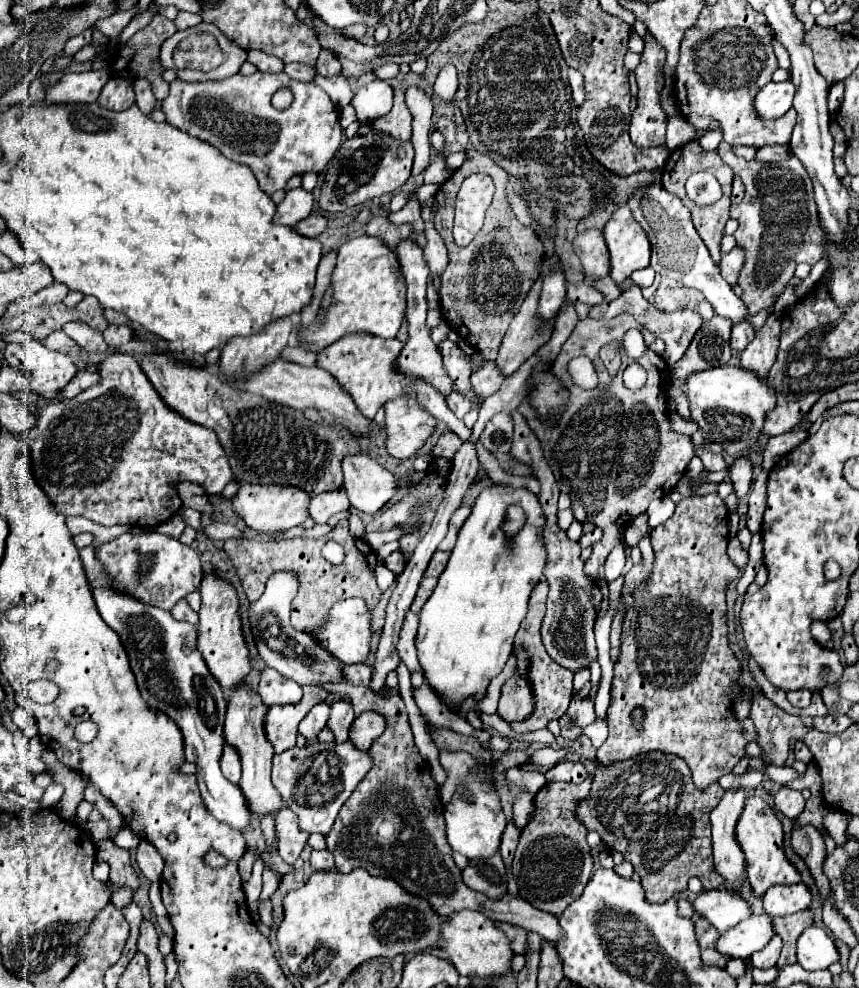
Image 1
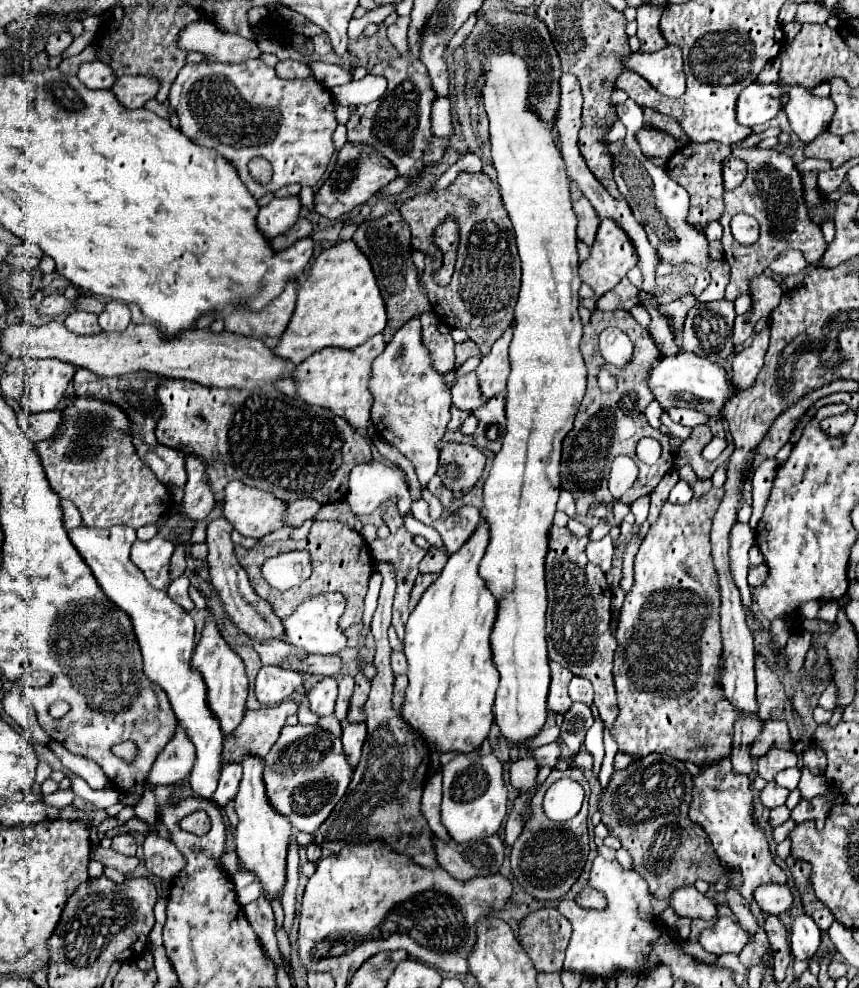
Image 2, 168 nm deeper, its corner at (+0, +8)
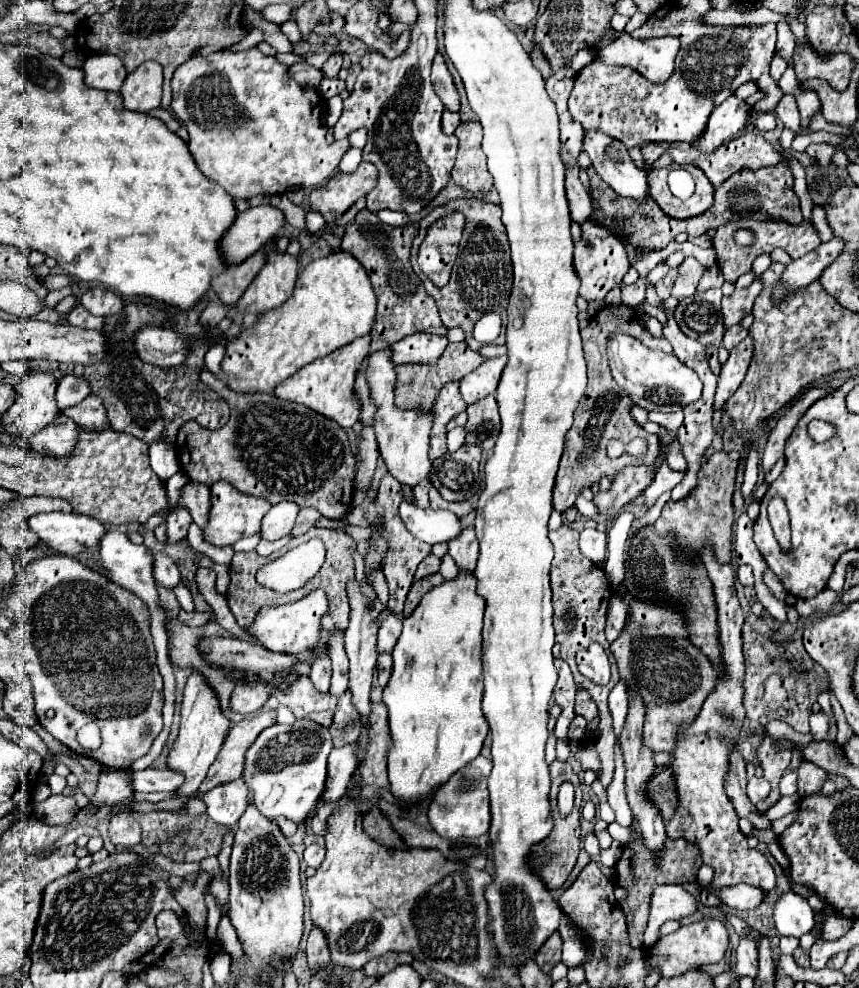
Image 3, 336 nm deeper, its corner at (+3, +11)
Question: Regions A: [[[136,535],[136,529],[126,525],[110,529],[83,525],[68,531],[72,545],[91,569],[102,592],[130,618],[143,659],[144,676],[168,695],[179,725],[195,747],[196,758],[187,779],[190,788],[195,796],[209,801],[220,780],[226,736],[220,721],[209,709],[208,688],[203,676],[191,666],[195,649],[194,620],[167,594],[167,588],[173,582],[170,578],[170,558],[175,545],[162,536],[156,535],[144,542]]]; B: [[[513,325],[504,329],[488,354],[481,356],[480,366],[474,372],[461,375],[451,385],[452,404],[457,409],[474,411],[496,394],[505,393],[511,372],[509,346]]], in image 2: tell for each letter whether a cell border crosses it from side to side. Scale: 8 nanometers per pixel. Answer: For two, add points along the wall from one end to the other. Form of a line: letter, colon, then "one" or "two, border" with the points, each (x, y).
A: two, border (137, 539), (130, 546), (129, 557), (131, 561), (151, 585), (166, 591)
B: two, border (475, 371), (480, 392), (486, 399)

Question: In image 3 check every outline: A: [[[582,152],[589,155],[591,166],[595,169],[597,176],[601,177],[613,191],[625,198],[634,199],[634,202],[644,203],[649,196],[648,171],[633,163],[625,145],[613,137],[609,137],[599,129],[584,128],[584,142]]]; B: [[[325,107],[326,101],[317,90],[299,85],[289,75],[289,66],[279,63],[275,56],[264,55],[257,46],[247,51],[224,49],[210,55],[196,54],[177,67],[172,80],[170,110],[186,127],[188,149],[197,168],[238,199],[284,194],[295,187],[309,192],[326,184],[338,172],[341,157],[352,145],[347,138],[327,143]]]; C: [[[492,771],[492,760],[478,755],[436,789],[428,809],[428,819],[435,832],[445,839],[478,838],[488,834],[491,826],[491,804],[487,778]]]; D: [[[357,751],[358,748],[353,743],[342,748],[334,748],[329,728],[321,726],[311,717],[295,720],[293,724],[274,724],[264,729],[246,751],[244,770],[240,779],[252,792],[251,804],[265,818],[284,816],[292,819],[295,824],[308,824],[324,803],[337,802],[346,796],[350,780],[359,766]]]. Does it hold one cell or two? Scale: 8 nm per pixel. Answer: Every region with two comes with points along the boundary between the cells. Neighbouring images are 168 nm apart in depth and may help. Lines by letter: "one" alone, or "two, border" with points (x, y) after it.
A: one
B: one
C: one
D: two, border (333, 747), (327, 757), (327, 777), (323, 793), (305, 818), (306, 822)

